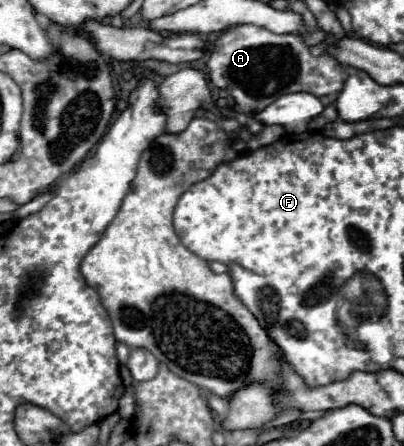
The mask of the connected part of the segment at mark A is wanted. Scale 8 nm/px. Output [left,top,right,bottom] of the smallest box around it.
[207,23,345,113]

